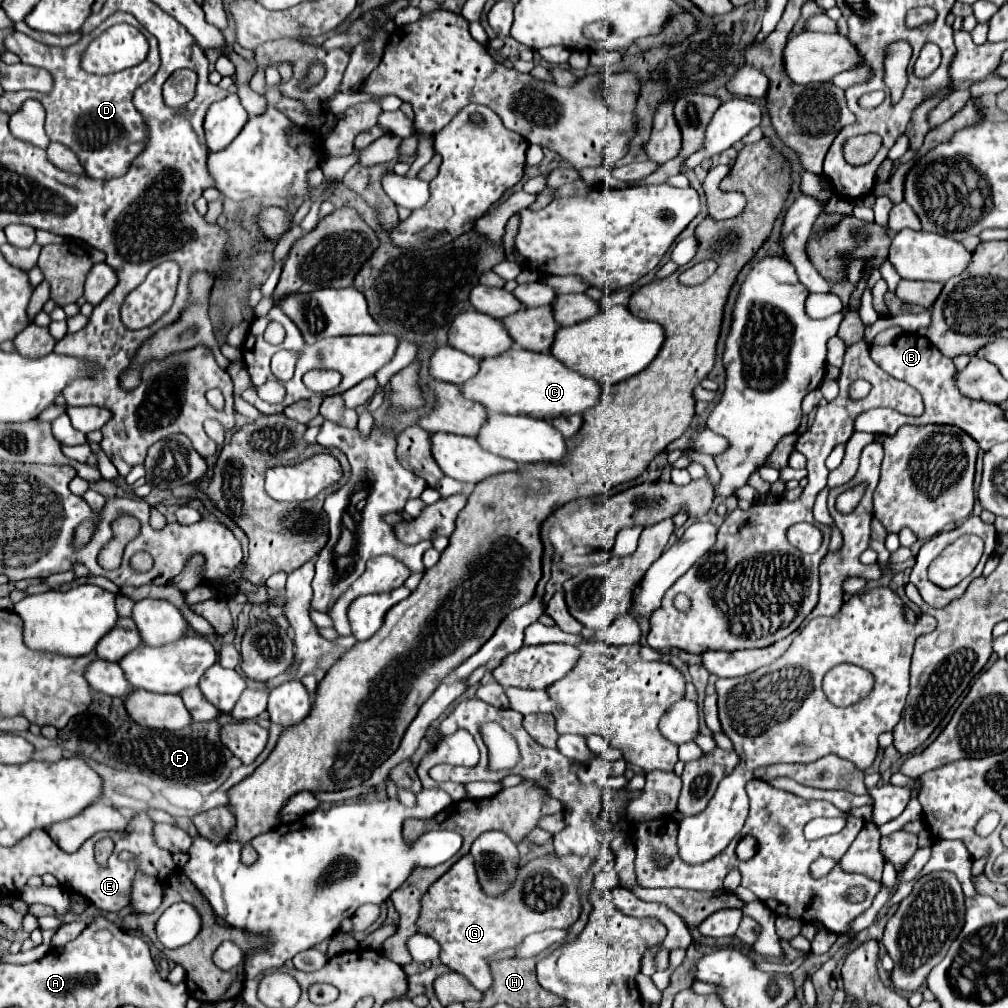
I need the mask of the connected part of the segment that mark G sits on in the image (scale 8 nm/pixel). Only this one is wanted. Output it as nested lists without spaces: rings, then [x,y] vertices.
[[[470,855],[458,859],[424,895],[418,919],[420,933],[442,945],[440,961],[462,973],[478,991],[492,985],[490,957],[498,951],[520,945],[520,941],[544,929],[568,929],[580,915],[580,881],[594,863],[592,855],[546,855],[520,867],[514,887],[502,897],[488,897],[480,891],[474,861]]]

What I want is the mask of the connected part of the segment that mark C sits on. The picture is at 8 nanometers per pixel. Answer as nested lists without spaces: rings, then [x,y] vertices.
[[[514,347],[498,357],[482,359],[478,375],[462,385],[462,393],[472,401],[482,403],[488,413],[554,419],[592,409],[600,399],[600,385],[592,379],[584,379],[584,375],[574,369],[568,369],[550,353],[546,355]]]

